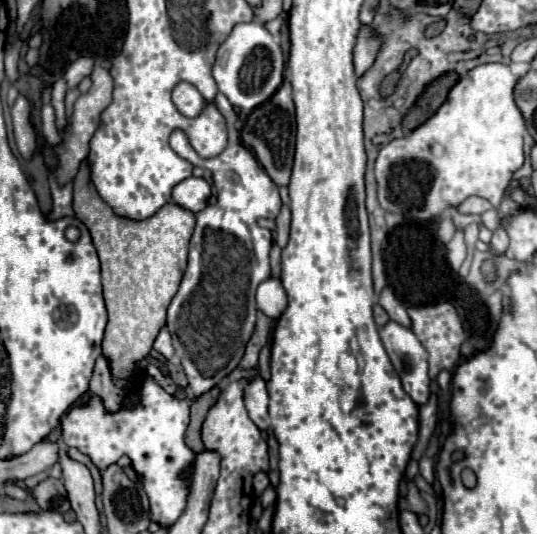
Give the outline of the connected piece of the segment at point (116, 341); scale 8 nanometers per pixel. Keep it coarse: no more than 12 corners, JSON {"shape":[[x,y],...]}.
{"shape":[[87,161],[75,215],[101,259],[115,385],[149,355],[195,227],[169,201],[119,217]]}

